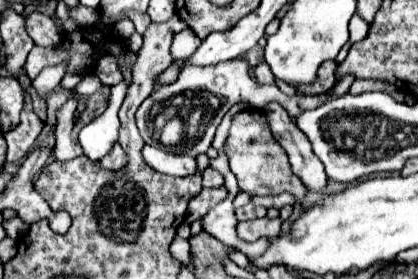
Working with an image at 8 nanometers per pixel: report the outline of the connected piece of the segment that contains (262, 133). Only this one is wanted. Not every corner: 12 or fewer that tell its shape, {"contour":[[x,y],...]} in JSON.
{"contour":[[261,110],[233,116],[223,152],[251,196],[305,198]]}

